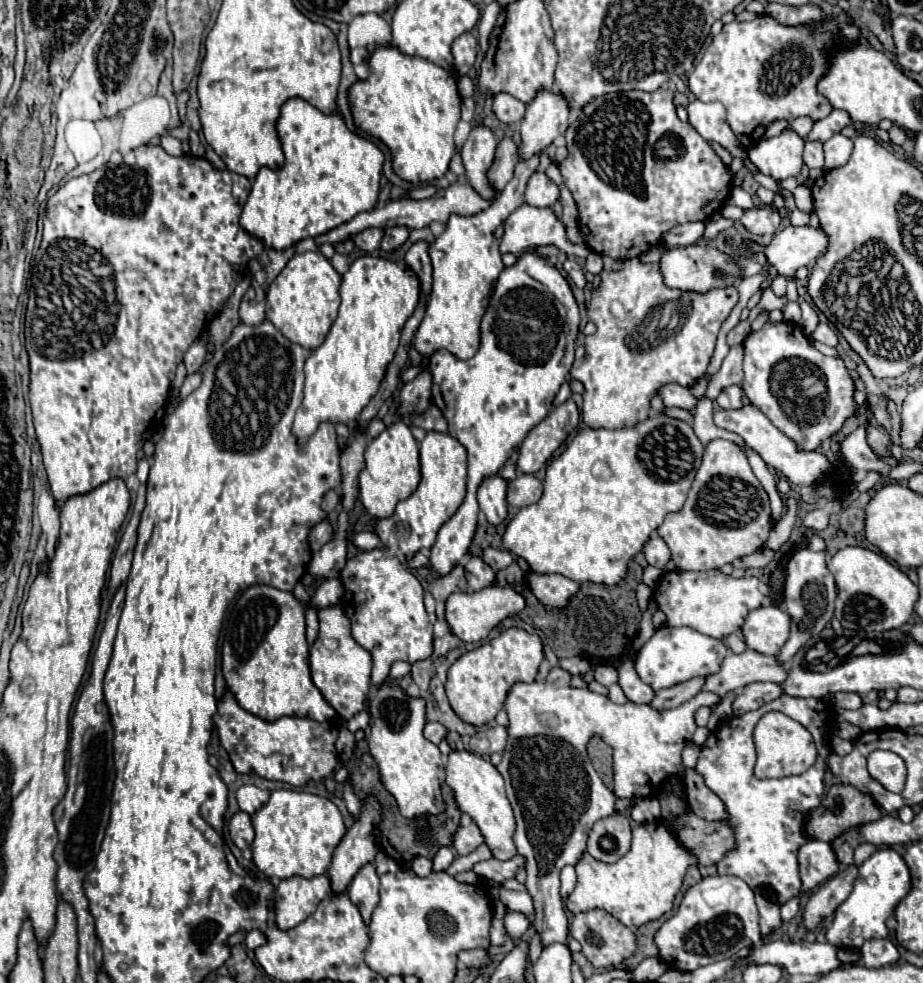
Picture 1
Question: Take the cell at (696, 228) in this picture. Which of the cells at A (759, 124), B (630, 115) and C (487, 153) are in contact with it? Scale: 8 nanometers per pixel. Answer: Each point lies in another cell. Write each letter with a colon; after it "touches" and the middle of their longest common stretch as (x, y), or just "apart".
A: apart
B: touches (676, 225)
C: apart

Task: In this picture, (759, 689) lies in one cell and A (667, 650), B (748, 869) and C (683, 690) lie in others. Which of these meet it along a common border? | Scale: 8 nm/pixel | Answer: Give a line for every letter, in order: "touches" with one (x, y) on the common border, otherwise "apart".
A: apart
B: touches (759, 706)
C: apart

